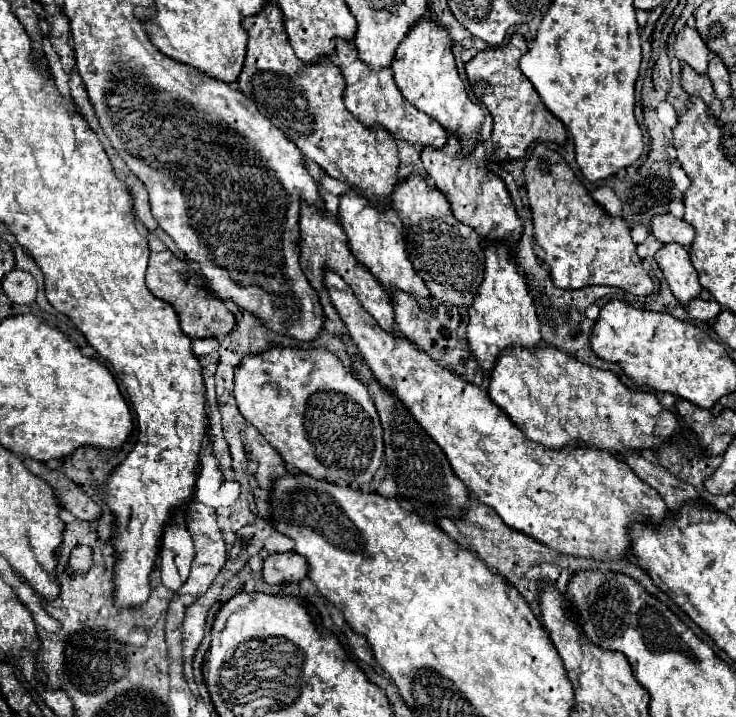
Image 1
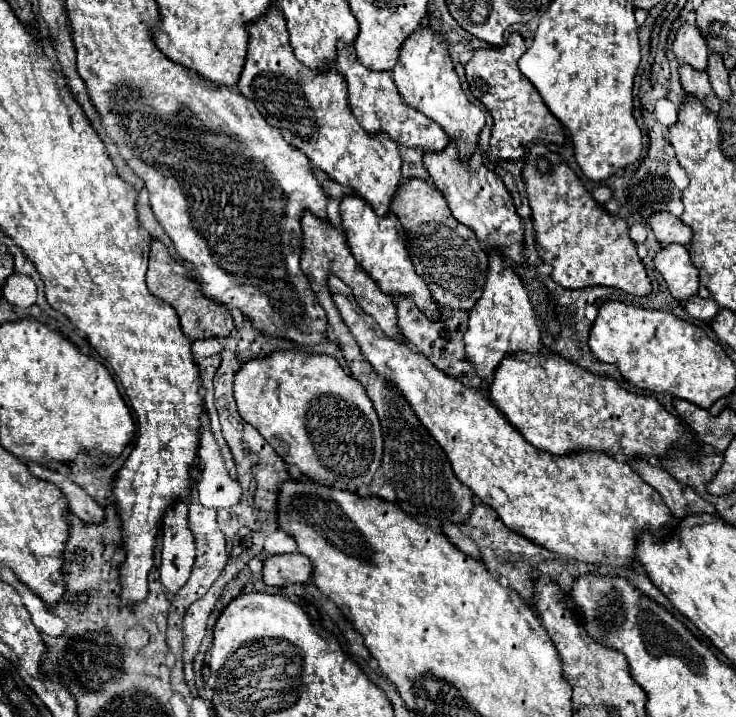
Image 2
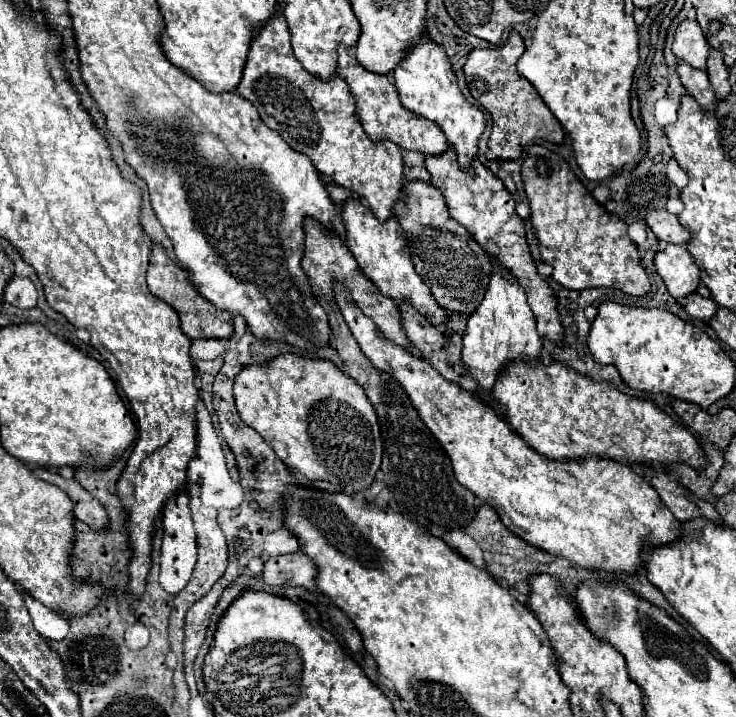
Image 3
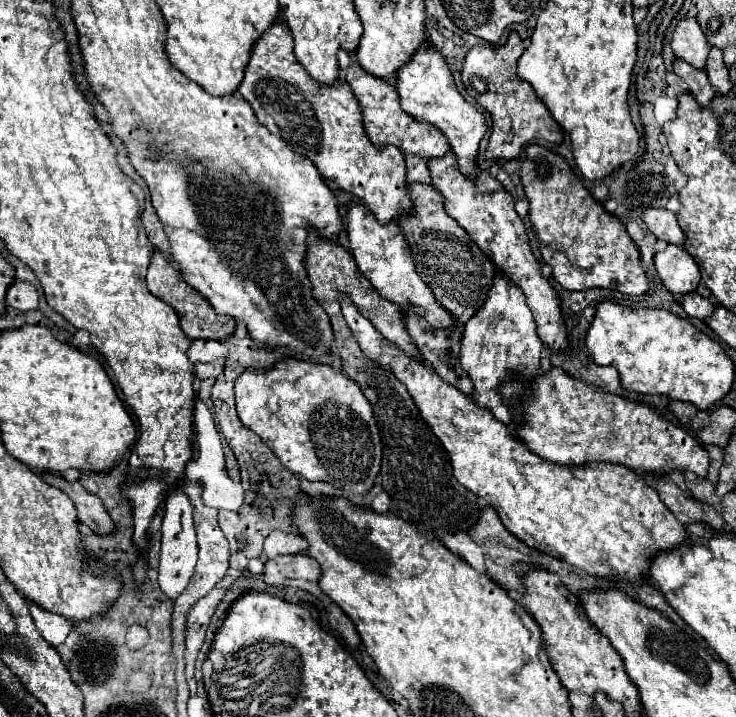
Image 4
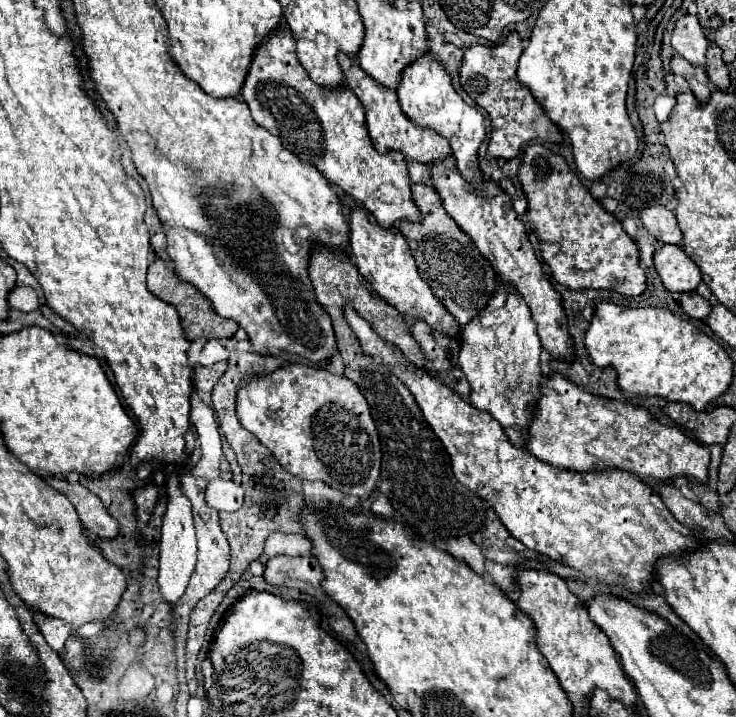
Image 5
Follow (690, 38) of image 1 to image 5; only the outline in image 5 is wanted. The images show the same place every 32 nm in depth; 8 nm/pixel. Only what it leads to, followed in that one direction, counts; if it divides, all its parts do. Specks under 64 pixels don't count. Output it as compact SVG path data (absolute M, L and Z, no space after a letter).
M684 14L676 20L676 28L672 32L672 48L690 64L704 66L708 38L704 36L704 30L700 28L700 22L694 14Z

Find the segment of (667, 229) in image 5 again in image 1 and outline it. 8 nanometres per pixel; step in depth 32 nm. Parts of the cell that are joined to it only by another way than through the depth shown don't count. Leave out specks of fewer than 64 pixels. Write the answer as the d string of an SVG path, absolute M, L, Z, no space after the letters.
M672 214L654 216L652 218L652 234L662 244L676 242L676 244L682 244L682 246L690 246L692 240L694 240L692 226L686 224L682 218L676 218Z

